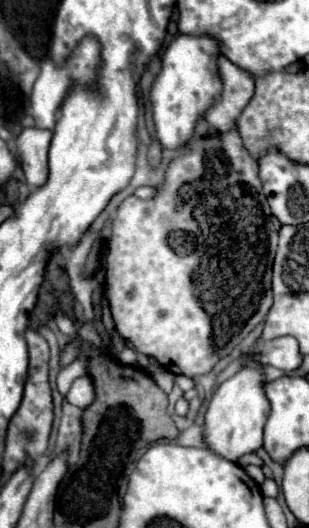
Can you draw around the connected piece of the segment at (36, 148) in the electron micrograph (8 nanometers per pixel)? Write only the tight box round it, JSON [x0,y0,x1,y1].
[16,128,52,188]

